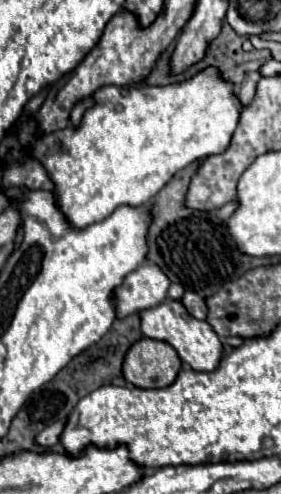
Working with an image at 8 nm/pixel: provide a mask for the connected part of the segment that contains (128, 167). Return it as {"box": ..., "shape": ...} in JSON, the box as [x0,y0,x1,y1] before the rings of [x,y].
{"box":[31,66,243,228],"shape":[[[207,66],[195,76],[167,86],[103,86],[91,98],[95,100],[95,106],[85,110],[79,128],[53,132],[49,138],[43,136],[35,142],[31,152],[47,168],[51,180],[55,182],[59,206],[67,220],[77,228],[85,228],[107,218],[121,204],[141,206],[151,202],[169,178],[173,178],[173,174],[183,170],[187,164],[197,158],[225,152],[243,108],[237,86],[225,80],[217,66]]]}

